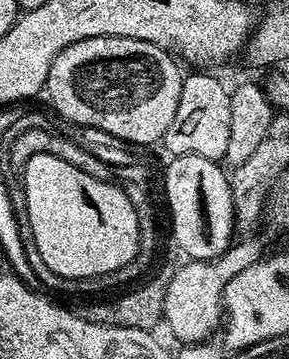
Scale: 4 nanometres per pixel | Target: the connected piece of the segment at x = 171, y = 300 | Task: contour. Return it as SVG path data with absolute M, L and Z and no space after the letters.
M191 259L184 263L184 266L178 266L173 274L172 282L168 286L168 292L165 293L163 321L169 326L171 332L180 339L181 343L195 343L207 341L210 334L219 329L223 317L222 295L224 285L221 283L220 276L213 263L203 259Z

